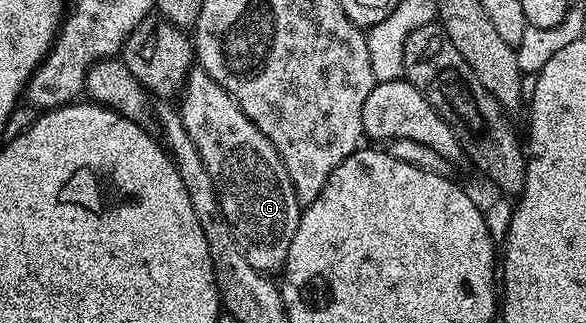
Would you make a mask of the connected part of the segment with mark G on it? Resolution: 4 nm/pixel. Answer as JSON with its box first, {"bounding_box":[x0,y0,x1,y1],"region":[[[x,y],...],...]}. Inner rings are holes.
{"bounding_box":[180,71,300,273],"region":[[[191,71],[180,93],[181,100],[182,121],[192,142],[196,142],[196,150],[200,150],[200,158],[204,158],[208,178],[212,178],[212,186],[216,186],[220,210],[244,258],[252,262],[257,272],[281,273],[286,266],[288,246],[296,234],[300,205],[296,198],[296,190],[292,186],[292,178],[288,178],[288,170],[280,154],[272,146],[272,142],[268,142],[266,135],[246,117],[244,110],[240,110],[232,94],[228,94],[228,90],[224,90],[224,86],[220,86],[220,82],[213,80],[206,72]]]}

